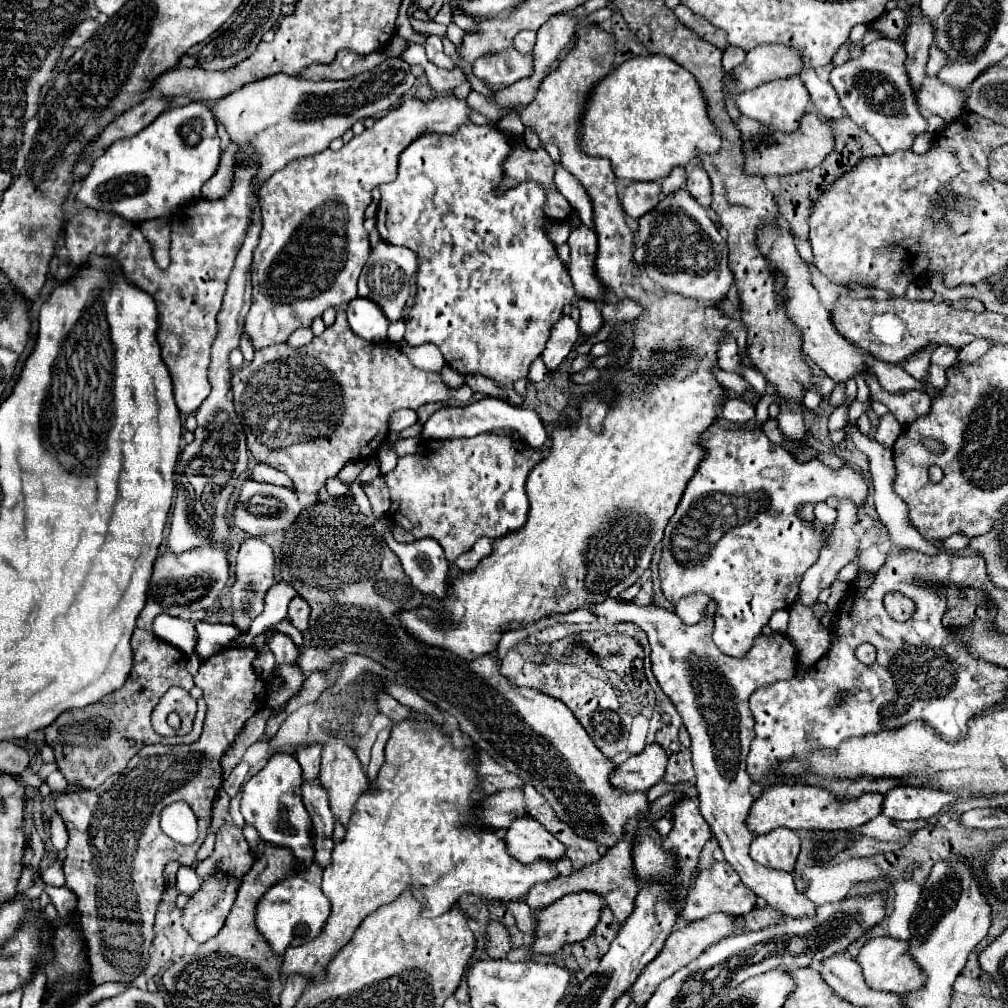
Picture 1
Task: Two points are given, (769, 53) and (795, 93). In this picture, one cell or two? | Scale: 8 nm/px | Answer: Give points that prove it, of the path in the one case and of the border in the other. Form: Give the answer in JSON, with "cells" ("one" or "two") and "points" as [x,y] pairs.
{"cells":"two","points":[[735,99],[738,94],[750,91],[759,85],[763,85],[763,83],[780,78],[792,78],[792,76],[798,75]]}

